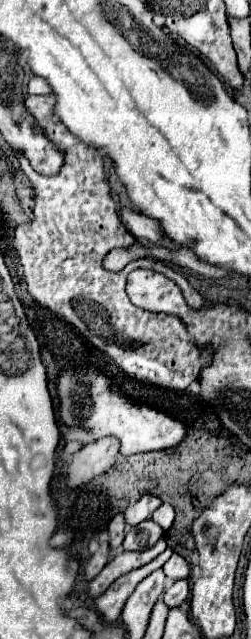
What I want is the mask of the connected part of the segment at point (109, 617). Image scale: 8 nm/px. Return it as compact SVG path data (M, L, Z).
M165 549L159 557L155 557L153 561L149 561L147 565L135 569L135 571L129 571L127 575L119 577L101 597L97 597L95 605L97 605L97 611L103 615L103 619L107 623L115 623L119 617L121 617L121 611L123 611L123 605L125 601L129 599L129 595L133 593L133 589L149 575L153 573L155 569L163 567L167 563L167 559L171 557L171 549Z

